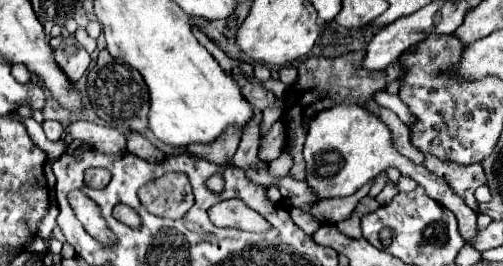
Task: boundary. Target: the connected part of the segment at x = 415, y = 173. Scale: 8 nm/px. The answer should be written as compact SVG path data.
M342 104L336 108L324 110L316 118L312 118L310 130L304 142L304 160L306 160L304 182L310 184L314 192L318 192L318 200L350 196L358 188L368 184L372 178L376 178L380 172L384 172L388 166L396 166L404 176L414 178L426 190L426 194L430 194L436 202L440 202L442 206L454 212L460 234L466 240L466 244L470 244L470 240L478 232L476 212L470 210L464 204L464 200L454 194L454 190L446 184L446 180L434 176L424 166L416 166L408 158L398 154L396 148L392 146L392 134L388 126L378 116L362 110L360 106Z

